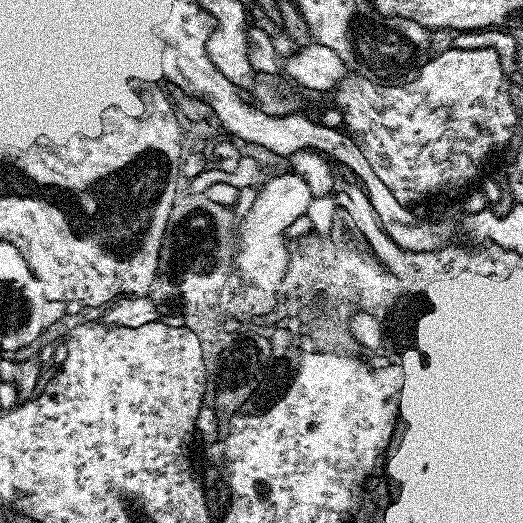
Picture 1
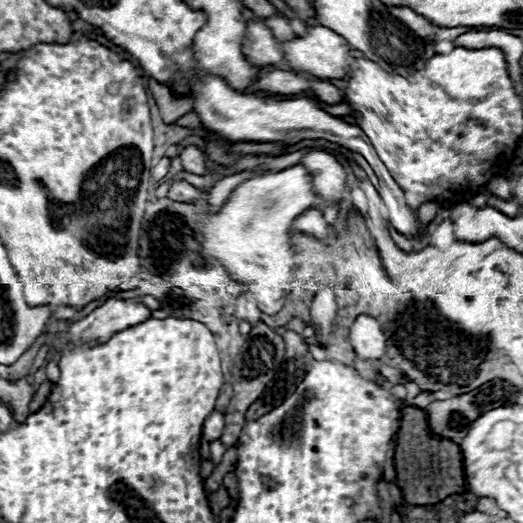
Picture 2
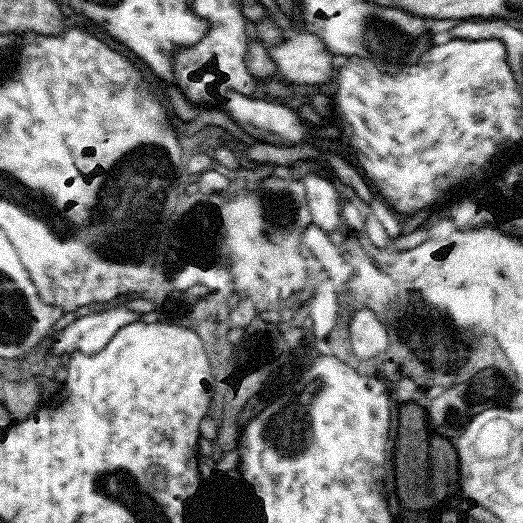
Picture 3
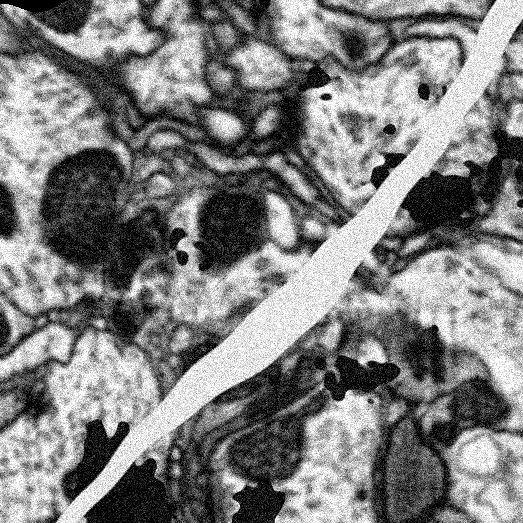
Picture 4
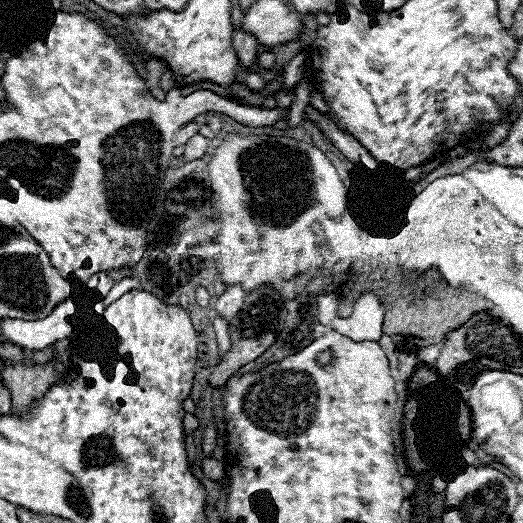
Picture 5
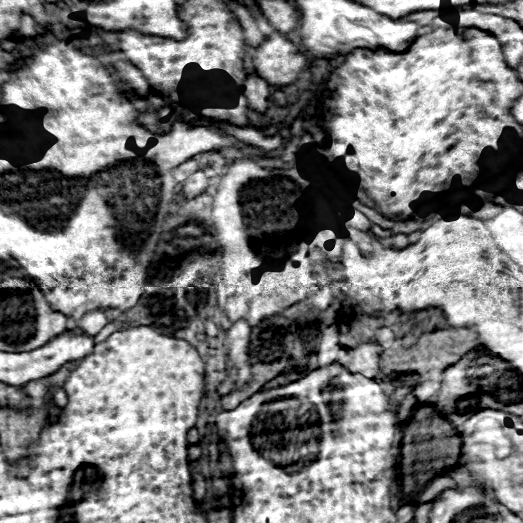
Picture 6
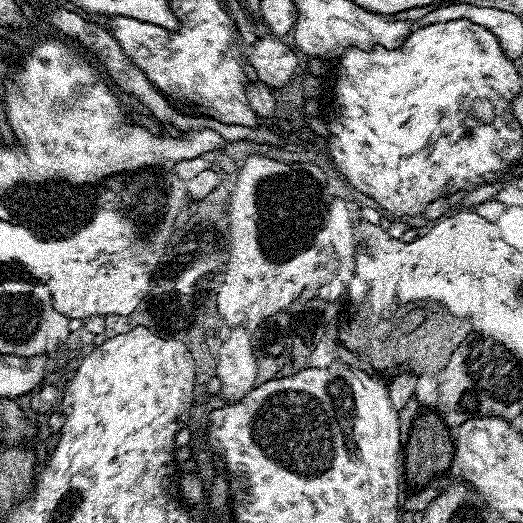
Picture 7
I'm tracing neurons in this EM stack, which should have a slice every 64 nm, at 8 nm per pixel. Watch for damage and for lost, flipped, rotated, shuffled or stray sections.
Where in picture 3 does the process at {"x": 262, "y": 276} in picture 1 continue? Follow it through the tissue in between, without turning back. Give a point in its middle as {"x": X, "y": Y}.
{"x": 264, "y": 228}

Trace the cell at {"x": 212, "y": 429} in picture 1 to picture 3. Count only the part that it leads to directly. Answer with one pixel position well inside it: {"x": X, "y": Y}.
{"x": 209, "y": 429}

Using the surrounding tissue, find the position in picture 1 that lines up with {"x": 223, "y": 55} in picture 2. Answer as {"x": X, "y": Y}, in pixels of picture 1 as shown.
{"x": 230, "y": 63}

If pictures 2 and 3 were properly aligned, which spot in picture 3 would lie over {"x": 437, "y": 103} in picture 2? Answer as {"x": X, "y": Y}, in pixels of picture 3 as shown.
{"x": 436, "y": 103}

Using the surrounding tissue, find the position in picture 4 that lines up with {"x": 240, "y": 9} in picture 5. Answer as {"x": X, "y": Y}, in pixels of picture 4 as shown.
{"x": 215, "y": 51}

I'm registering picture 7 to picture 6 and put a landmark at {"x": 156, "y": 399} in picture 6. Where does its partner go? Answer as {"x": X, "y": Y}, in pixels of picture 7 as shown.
{"x": 150, "y": 401}

